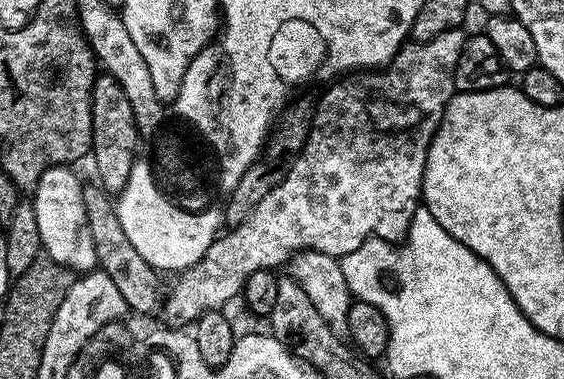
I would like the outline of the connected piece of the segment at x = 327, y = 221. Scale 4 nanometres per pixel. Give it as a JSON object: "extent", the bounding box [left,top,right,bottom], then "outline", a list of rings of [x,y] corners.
{"extent":[163,28,467,326],"outline":[[[452,28],[443,34],[439,34],[439,38],[428,40],[422,44],[416,42],[406,42],[401,45],[401,49],[395,54],[395,58],[390,64],[385,65],[383,70],[365,70],[360,74],[350,75],[348,78],[338,79],[336,82],[330,83],[329,88],[321,96],[321,101],[316,101],[315,111],[313,113],[313,123],[309,125],[309,137],[303,146],[303,150],[299,154],[299,158],[295,158],[295,162],[291,166],[291,170],[287,174],[287,178],[283,178],[283,182],[279,182],[279,186],[275,186],[275,190],[271,190],[271,194],[267,194],[267,198],[263,198],[263,202],[259,202],[259,206],[255,206],[255,210],[251,210],[251,214],[241,223],[230,227],[224,234],[218,235],[213,245],[207,250],[205,257],[195,266],[191,266],[187,271],[180,273],[176,277],[177,280],[173,284],[173,289],[168,289],[167,295],[163,300],[163,312],[166,312],[173,320],[178,320],[178,325],[189,326],[200,318],[204,312],[216,312],[224,309],[228,300],[233,300],[242,295],[245,290],[247,278],[251,278],[251,274],[255,274],[261,268],[277,270],[288,265],[289,261],[297,255],[298,252],[306,252],[307,250],[315,250],[323,254],[331,254],[338,258],[351,254],[355,250],[359,250],[359,246],[363,246],[363,242],[370,239],[374,235],[373,232],[392,212],[405,212],[418,207],[419,201],[423,196],[425,187],[425,163],[427,162],[427,154],[429,147],[433,141],[433,135],[437,132],[437,127],[441,125],[441,119],[445,113],[445,107],[449,104],[455,94],[453,87],[453,79],[455,78],[455,66],[459,62],[459,54],[463,50],[467,36],[461,28]]]}

